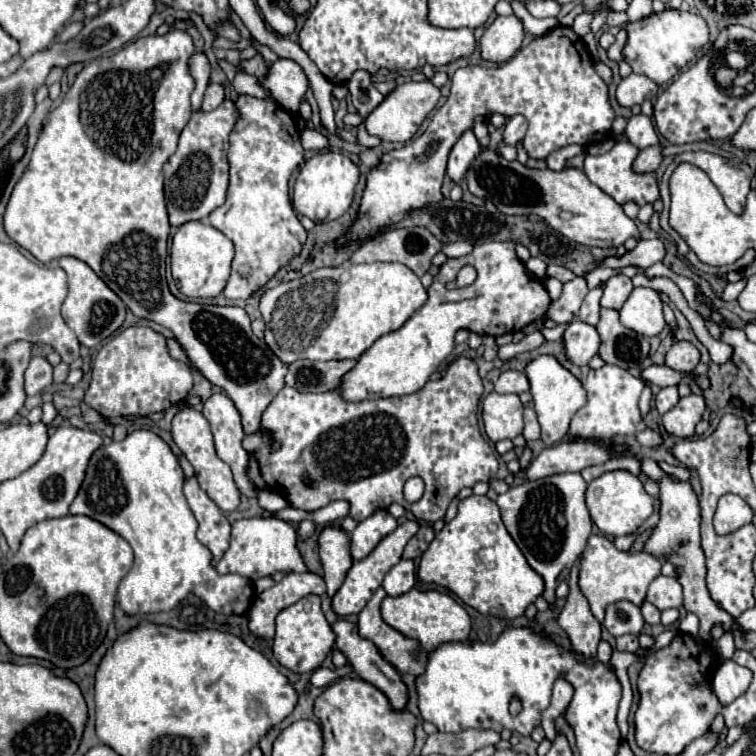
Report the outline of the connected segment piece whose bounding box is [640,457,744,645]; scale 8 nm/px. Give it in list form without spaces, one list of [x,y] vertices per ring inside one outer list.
[[[644,459],[642,461],[642,471],[654,479],[660,487],[660,511],[658,511],[658,523],[652,527],[650,537],[644,541],[644,553],[650,553],[652,557],[658,557],[658,561],[672,563],[676,567],[676,579],[684,589],[684,609],[688,613],[694,613],[700,619],[700,629],[698,635],[694,637],[696,641],[702,641],[702,645],[712,641],[712,627],[720,625],[724,631],[732,633],[744,633],[744,629],[730,617],[724,609],[720,609],[706,587],[706,557],[702,553],[700,545],[700,503],[698,495],[692,489],[690,481],[674,481],[660,469],[660,465],[654,459]]]

